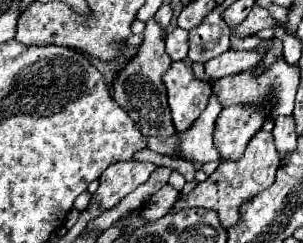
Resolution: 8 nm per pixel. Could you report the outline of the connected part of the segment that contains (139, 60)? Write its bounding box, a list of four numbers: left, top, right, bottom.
[112,20,174,138]

